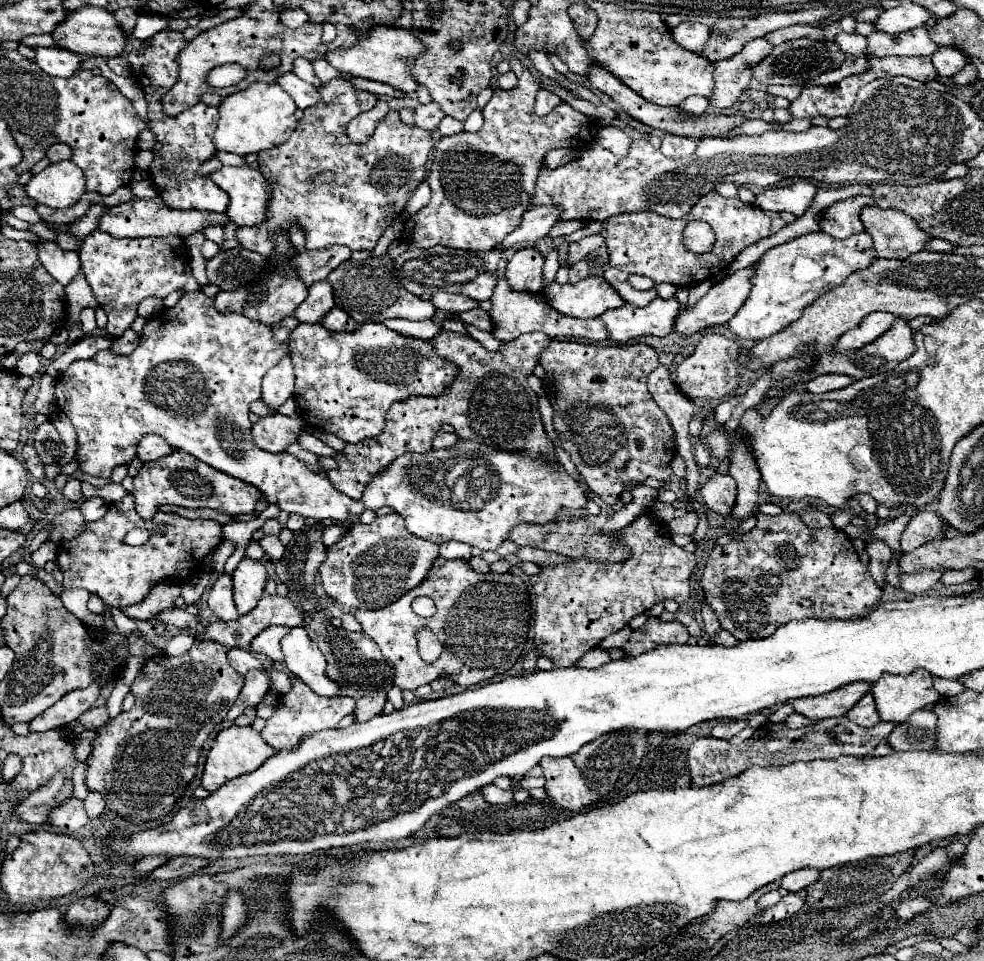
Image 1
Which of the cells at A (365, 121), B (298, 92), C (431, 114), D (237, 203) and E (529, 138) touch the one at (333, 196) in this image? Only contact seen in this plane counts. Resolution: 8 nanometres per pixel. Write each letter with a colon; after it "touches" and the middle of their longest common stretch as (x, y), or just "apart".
A: touches (374, 129)
B: touches (317, 100)
C: touches (423, 129)
D: touches (267, 200)
E: touches (429, 157)

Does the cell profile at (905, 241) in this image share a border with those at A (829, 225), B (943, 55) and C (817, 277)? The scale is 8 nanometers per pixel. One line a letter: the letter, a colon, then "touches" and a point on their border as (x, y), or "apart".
A: touches (860, 213)
B: apart
C: touches (872, 242)

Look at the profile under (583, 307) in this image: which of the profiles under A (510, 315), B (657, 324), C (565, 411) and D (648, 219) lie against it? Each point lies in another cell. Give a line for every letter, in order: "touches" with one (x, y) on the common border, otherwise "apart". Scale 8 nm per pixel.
A: touches (568, 315)
B: touches (613, 307)
C: apart
D: touches (614, 289)

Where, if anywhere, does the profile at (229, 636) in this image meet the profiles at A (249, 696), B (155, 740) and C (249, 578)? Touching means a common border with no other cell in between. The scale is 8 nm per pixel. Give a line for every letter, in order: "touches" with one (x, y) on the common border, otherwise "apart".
A: apart
B: touches (213, 640)
C: touches (254, 607)

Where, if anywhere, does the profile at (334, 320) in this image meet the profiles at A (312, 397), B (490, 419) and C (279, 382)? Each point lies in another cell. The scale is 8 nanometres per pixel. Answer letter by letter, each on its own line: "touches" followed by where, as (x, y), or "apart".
A: touches (336, 331)
B: apart
C: apart

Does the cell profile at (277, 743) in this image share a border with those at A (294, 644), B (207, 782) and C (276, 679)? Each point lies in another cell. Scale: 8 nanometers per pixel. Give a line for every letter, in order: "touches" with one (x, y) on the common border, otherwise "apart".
A: touches (312, 689)
B: touches (267, 743)
C: touches (289, 688)

